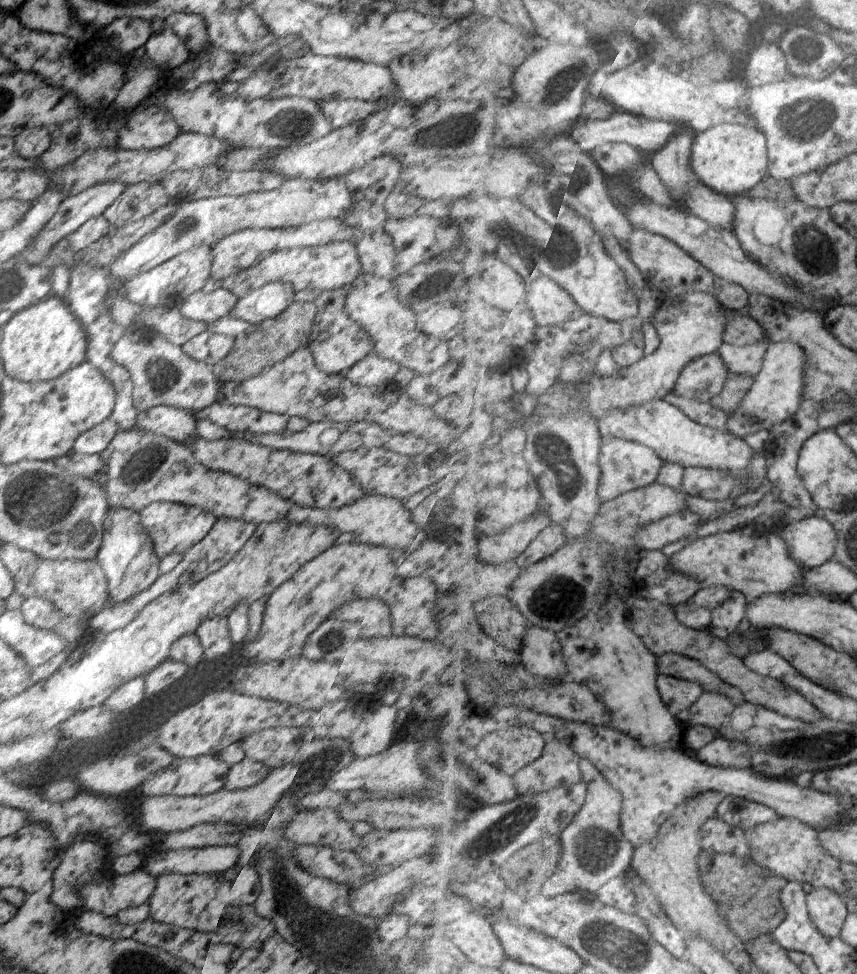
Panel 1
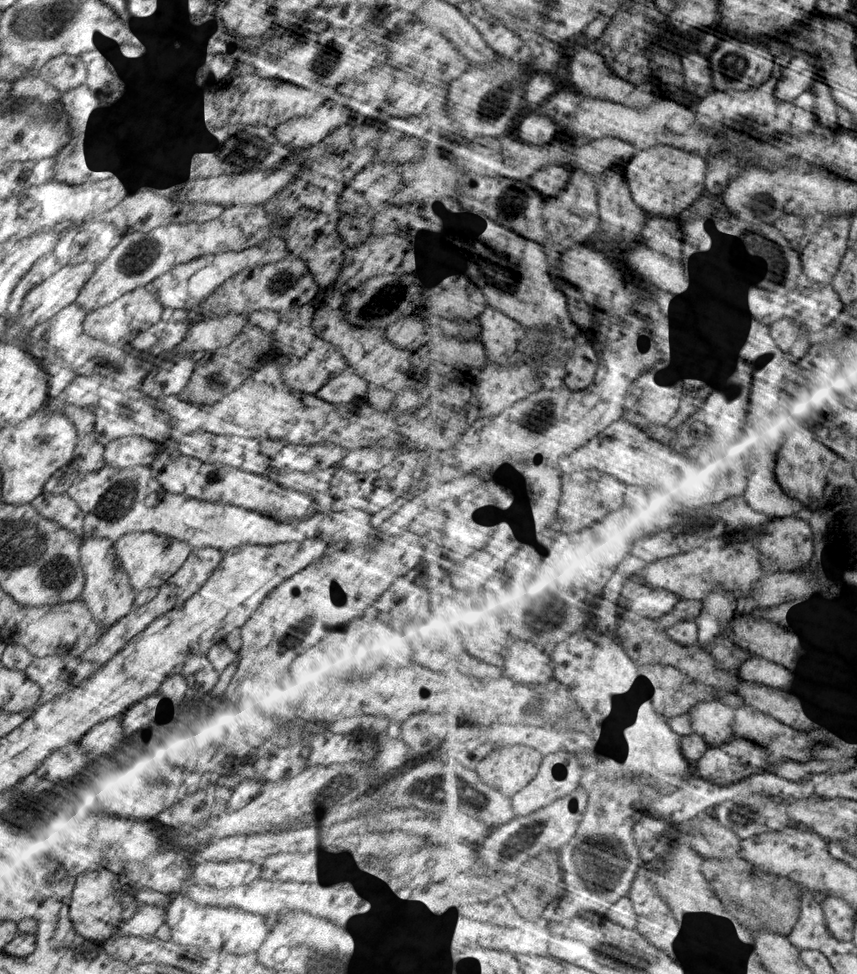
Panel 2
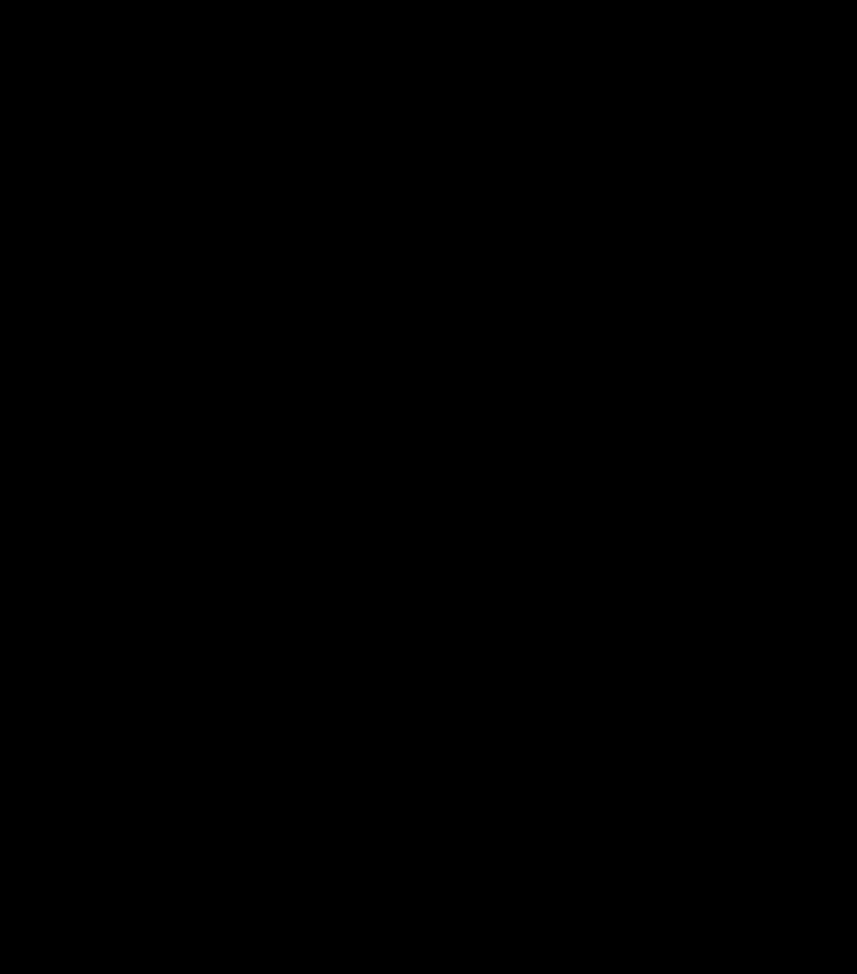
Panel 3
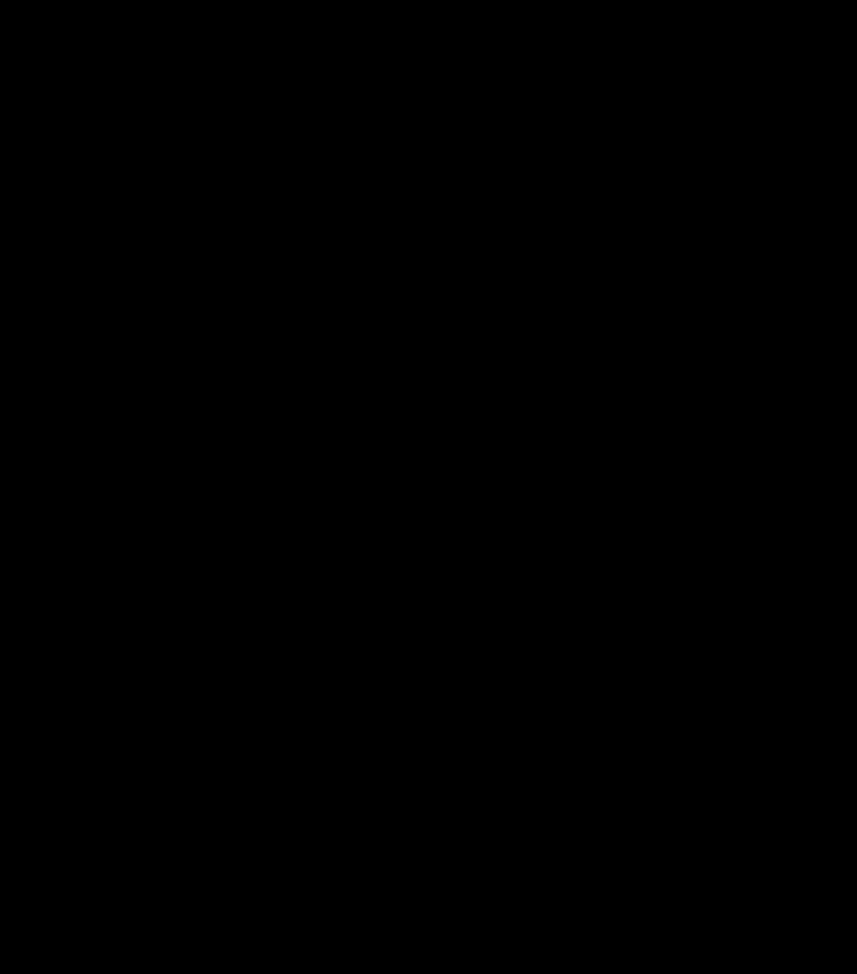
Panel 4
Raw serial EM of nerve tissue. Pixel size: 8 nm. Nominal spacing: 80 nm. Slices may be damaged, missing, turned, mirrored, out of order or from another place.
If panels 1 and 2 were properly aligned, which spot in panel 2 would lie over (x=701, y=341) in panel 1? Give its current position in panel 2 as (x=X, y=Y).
(x=653, y=361)

